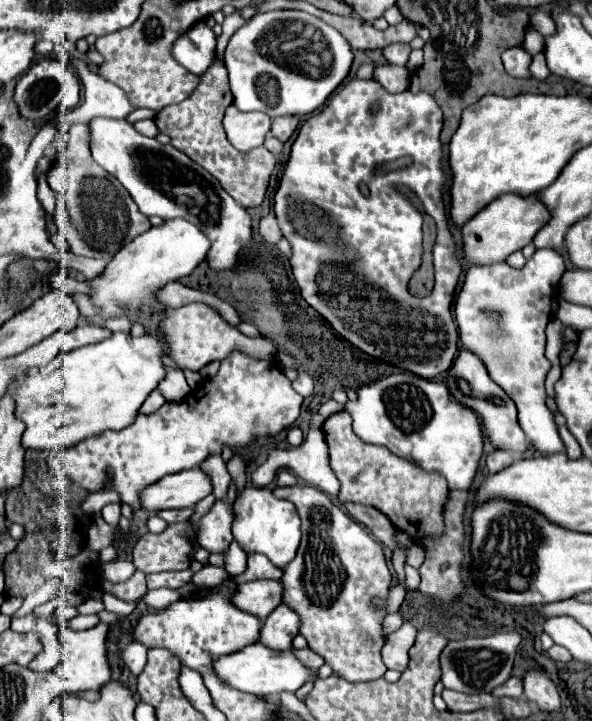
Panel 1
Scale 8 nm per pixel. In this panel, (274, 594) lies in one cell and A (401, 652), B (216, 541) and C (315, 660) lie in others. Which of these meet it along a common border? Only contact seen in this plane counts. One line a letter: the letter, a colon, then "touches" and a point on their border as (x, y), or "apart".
A: apart
B: apart
C: apart

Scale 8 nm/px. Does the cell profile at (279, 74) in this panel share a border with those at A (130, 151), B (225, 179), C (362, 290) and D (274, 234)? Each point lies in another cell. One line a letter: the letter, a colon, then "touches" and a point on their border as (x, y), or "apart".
A: apart
B: touches (228, 81)
C: touches (320, 106)
D: apart

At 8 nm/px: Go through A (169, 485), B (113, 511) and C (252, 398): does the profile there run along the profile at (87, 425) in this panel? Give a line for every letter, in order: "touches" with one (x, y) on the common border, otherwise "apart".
A: apart
B: apart
C: touches (105, 431)

